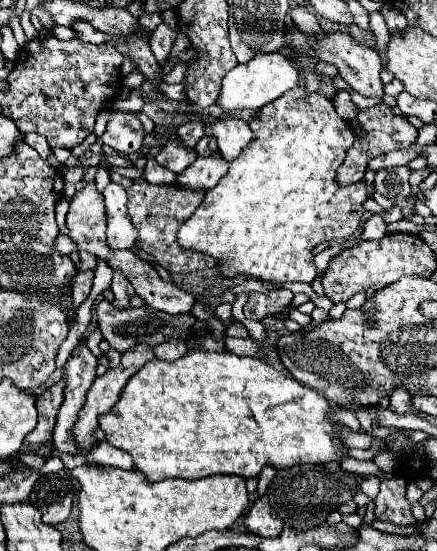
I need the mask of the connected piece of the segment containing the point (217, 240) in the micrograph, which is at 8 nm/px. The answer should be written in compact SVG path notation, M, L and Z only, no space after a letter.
M302 87L260 109L248 125L256 135L256 145L250 145L238 161L232 161L228 173L206 193L202 205L180 227L176 241L182 249L214 257L224 279L252 277L272 283L312 283L316 277L312 249L322 241L352 239L364 219L362 205L336 205L336 169L354 141L350 125L338 117L330 97L308 93Z

